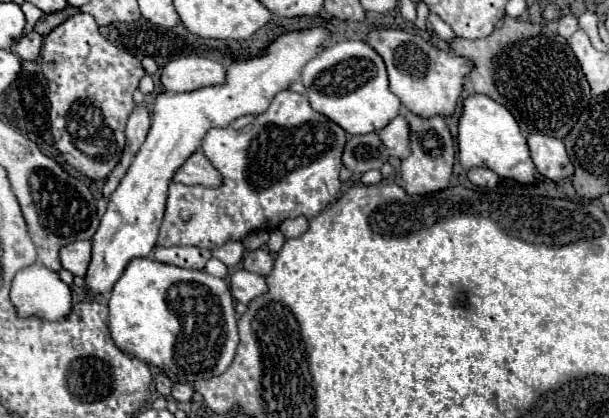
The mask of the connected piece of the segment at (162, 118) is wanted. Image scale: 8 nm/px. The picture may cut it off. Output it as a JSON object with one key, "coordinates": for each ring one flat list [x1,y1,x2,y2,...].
{"coordinates":[[316,27,280,35,262,57,236,61,228,67,226,83,196,89,192,93,160,93,152,111,150,133,134,157,128,173,108,201,108,209,92,237,92,261,86,273,86,285,92,293,104,293,114,287,132,259,148,257,156,245,158,229,164,217,168,187,174,173,186,159,202,147,202,139,212,127,228,127,242,115,260,115,268,109,276,93,290,87,300,77,302,67,318,53,328,39,328,31]]}

